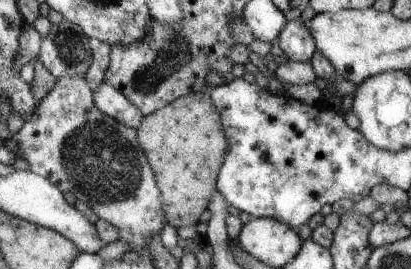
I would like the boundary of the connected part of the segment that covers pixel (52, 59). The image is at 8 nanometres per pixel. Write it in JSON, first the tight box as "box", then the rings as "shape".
{"box":[37,19,92,79],"shape":[[[63,19],[60,24],[52,24],[50,32],[42,38],[37,60],[53,74],[55,79],[61,79],[65,76],[84,76],[87,70],[89,70],[92,60],[89,38],[82,32],[79,26]]]}

